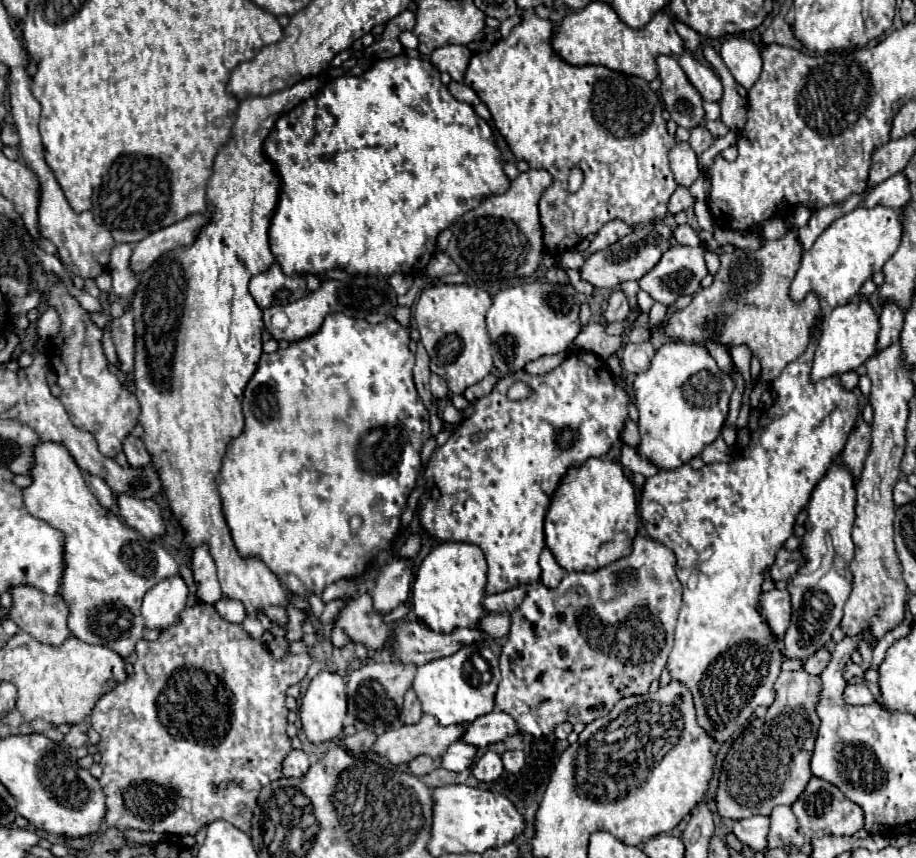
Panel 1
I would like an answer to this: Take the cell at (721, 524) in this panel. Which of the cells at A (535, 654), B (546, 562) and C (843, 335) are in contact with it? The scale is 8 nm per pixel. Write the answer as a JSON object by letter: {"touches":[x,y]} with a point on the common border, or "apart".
{"A":{"touches":[681,585]},"B":"apart","C":{"touches":[812,361]}}

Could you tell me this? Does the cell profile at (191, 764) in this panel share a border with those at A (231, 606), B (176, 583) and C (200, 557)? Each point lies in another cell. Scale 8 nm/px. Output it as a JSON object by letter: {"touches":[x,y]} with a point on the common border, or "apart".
{"A":{"touches":[223,618]},"B":{"touches":[179,620]},"C":{"touches":[204,602]}}

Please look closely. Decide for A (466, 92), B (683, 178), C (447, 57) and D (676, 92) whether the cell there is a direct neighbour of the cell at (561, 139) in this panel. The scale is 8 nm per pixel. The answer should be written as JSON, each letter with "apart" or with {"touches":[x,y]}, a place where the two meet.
{"A":{"touches":[472,89]},"B":{"touches":[669,165]},"C":{"touches":[467,65]},"D":{"touches":[660,99]}}

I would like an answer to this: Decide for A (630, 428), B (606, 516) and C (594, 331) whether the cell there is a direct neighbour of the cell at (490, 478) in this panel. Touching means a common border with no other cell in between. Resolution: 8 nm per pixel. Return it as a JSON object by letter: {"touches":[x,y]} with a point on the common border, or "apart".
{"A":{"touches":[622,428]},"B":{"touches":[559,486]},"C":{"touches":[589,351]}}

